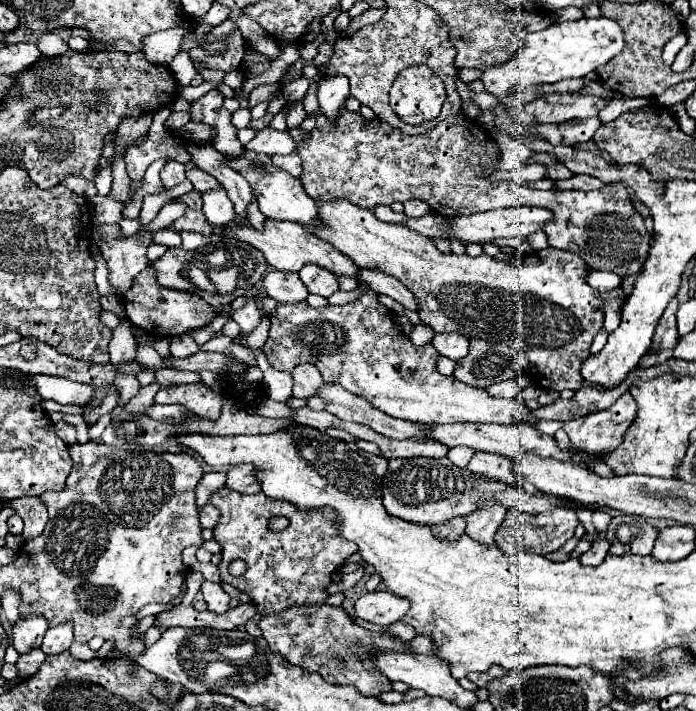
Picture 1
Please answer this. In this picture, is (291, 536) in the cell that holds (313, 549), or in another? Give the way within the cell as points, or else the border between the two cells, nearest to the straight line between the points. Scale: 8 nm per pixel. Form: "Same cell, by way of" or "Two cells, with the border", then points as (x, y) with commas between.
Same cell, by way of (303, 539)

